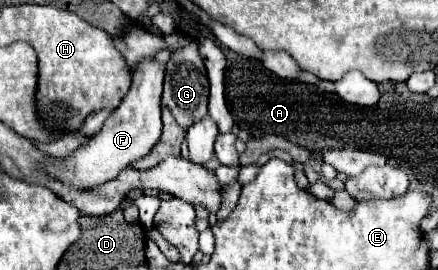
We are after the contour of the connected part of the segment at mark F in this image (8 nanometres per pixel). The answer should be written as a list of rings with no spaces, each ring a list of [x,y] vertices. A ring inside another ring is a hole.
[[[146,60],[146,64],[138,64],[132,72],[132,88],[124,96],[122,104],[114,110],[114,116],[106,120],[102,132],[90,138],[90,144],[78,148],[76,156],[70,160],[58,160],[58,166],[46,166],[46,170],[60,178],[62,182],[72,184],[74,188],[94,188],[104,184],[120,174],[122,168],[130,166],[138,158],[146,156],[150,148],[158,142],[162,132],[160,120],[160,98],[162,98],[162,80],[164,68],[156,60]]]

